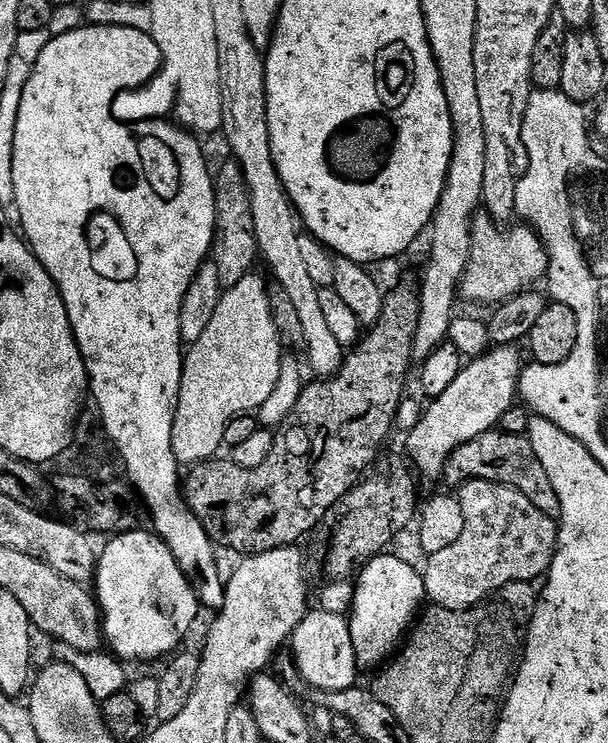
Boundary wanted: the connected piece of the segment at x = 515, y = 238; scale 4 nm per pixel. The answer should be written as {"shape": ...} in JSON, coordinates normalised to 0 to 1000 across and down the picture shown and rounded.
{"shape":[[[801,288],[785,289],[775,297],[776,311],[776,341],[771,343],[770,361],[755,382],[755,397],[770,404],[785,404],[789,409],[809,409],[821,412],[840,398],[854,393],[873,389],[880,377],[893,378],[901,363],[901,342],[888,319],[873,306],[842,307],[837,312],[821,312],[811,295]]]}

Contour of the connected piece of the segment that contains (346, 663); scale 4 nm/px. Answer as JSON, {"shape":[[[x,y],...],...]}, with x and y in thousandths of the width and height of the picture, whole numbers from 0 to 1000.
{"shape":[[[525,821],[508,822],[498,837],[480,849],[479,872],[492,911],[497,915],[500,913],[503,919],[515,921],[515,927],[528,931],[561,931],[587,925],[589,895],[582,864],[576,859],[576,843],[566,829]]]}

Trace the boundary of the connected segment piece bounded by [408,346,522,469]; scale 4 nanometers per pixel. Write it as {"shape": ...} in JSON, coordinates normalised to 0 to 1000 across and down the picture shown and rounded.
{"shape":[[[816,466],[758,494],[734,528],[712,537],[697,561],[671,587],[671,608],[691,630],[724,630],[753,600],[811,580],[822,560],[852,538],[852,513],[859,499],[855,472],[849,466]]]}

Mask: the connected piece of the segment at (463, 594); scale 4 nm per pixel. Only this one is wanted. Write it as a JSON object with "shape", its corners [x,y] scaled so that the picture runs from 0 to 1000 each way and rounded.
{"shape":[[[768,646],[755,653],[753,672],[766,708],[760,708],[760,720],[747,735],[720,740],[720,746],[702,750],[704,760],[694,764],[697,795],[702,806],[715,817],[732,818],[742,824],[763,824],[794,813],[821,791],[834,786],[855,786],[860,781],[882,781],[900,771],[908,752],[914,750],[918,736],[918,705],[908,700],[854,655],[839,651],[814,651],[804,646]]]}

